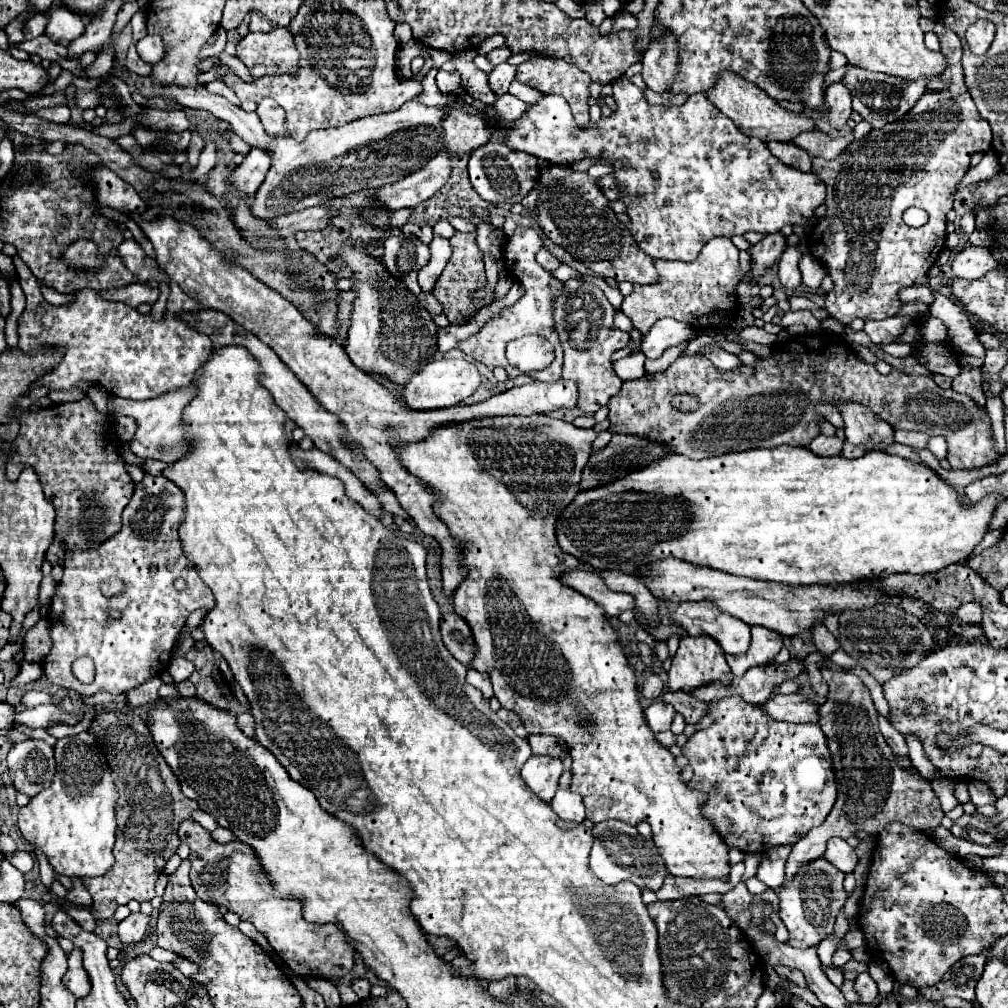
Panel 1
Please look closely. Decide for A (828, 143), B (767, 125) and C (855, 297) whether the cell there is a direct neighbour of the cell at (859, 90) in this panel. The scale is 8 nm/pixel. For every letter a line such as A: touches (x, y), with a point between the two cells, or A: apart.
A: apart
B: apart
C: touches (902, 116)

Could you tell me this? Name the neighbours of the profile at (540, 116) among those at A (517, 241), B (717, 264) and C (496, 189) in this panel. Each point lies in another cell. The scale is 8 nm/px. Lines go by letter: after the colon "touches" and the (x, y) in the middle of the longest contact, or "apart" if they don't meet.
A: apart
B: touches (697, 255)
C: touches (520, 151)

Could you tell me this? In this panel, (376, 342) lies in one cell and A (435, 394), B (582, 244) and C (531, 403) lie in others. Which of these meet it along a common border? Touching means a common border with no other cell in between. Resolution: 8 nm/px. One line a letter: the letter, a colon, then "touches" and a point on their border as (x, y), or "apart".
A: touches (419, 369)
B: apart
C: touches (357, 367)

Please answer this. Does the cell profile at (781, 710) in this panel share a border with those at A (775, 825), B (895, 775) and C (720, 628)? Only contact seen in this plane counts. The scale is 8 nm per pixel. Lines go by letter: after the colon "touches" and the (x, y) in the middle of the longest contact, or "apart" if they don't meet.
A: touches (785, 721)
B: touches (818, 714)
C: apart

